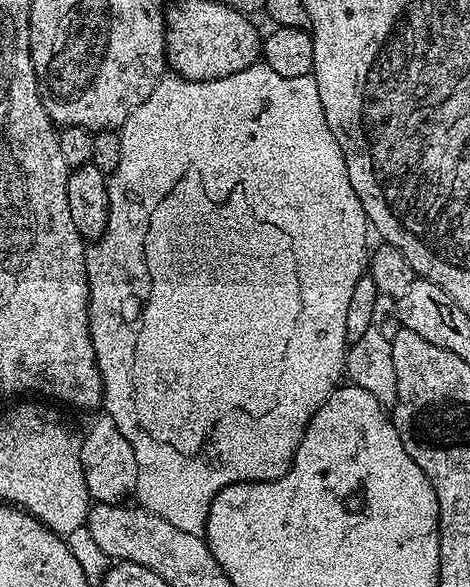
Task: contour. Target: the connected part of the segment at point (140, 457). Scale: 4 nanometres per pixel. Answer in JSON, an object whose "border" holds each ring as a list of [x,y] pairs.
{"border":[[[263,61],[242,69],[242,73],[230,73],[230,77],[214,81],[190,81],[175,73],[165,73],[158,85],[154,85],[154,93],[130,113],[119,133],[122,157],[118,169],[108,176],[108,228],[86,251],[88,324],[104,382],[102,407],[108,410],[107,418],[114,421],[137,458],[139,506],[161,515],[177,529],[203,536],[210,505],[218,492],[232,483],[281,479],[292,468],[292,459],[308,422],[341,386],[349,344],[346,308],[350,306],[354,285],[366,273],[370,224],[358,193],[354,193],[354,185],[350,185],[340,143],[330,125],[326,125],[322,97],[311,75],[281,77]]]}

